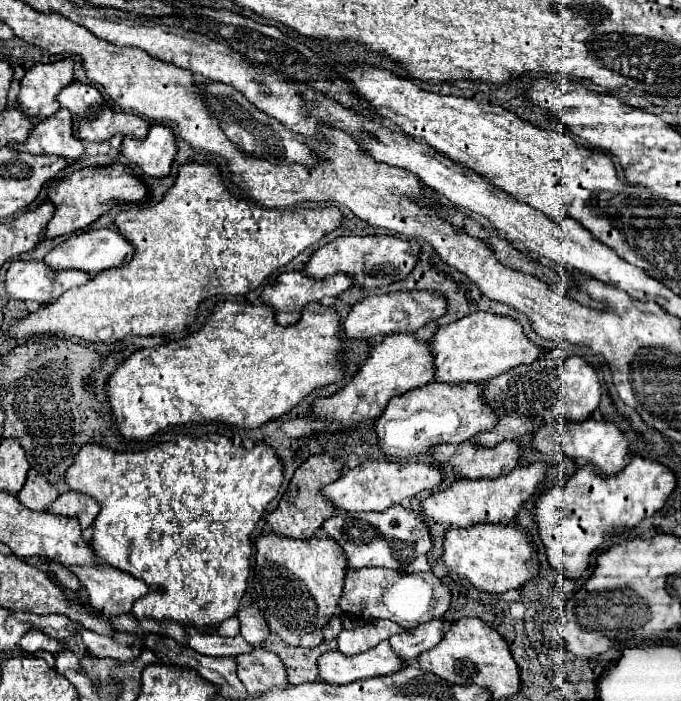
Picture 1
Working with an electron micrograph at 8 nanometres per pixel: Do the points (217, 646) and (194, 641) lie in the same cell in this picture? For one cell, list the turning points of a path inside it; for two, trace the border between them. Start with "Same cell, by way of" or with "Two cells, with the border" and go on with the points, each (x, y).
Same cell, by way of (207, 650)

